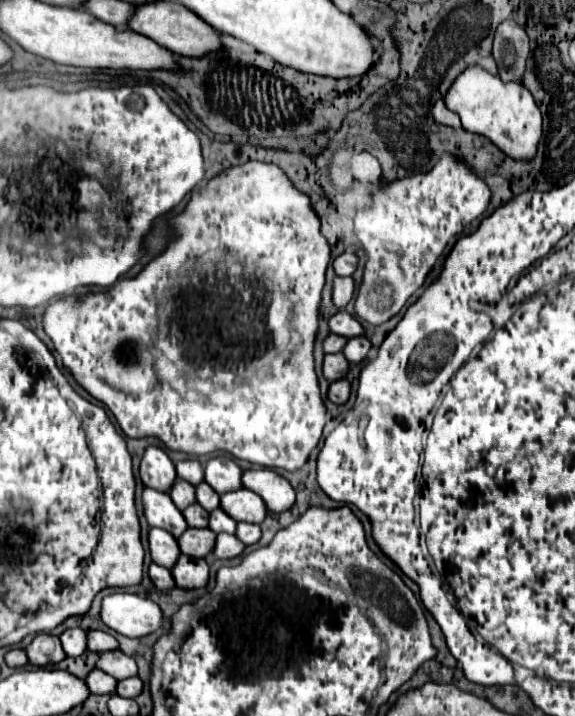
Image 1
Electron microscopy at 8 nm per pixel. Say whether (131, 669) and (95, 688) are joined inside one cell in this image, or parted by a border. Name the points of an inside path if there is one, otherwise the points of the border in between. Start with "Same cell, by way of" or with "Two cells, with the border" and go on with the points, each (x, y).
Two cells, with the border (97, 667), (100, 670), (106, 672), (106, 674), (113, 676), (114, 678), (116, 678), (116, 680), (119, 681)

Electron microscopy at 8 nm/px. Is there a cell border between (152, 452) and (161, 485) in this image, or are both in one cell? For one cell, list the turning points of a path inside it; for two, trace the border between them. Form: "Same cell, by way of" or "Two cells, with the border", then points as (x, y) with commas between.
Same cell, by way of (154, 469), (158, 485)

